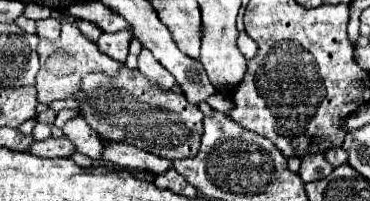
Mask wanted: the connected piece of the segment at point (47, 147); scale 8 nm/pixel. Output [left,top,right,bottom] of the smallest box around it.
[29,138,75,158]

